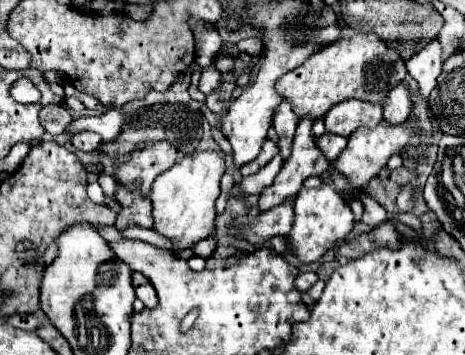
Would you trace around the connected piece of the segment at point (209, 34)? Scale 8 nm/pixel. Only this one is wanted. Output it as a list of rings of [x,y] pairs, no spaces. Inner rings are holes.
[[[192,18],[190,20],[190,26],[192,26],[194,38],[196,38],[196,62],[200,66],[212,64],[216,52],[222,46],[220,34],[214,30],[212,24],[206,24],[206,22],[198,20],[198,18]]]

